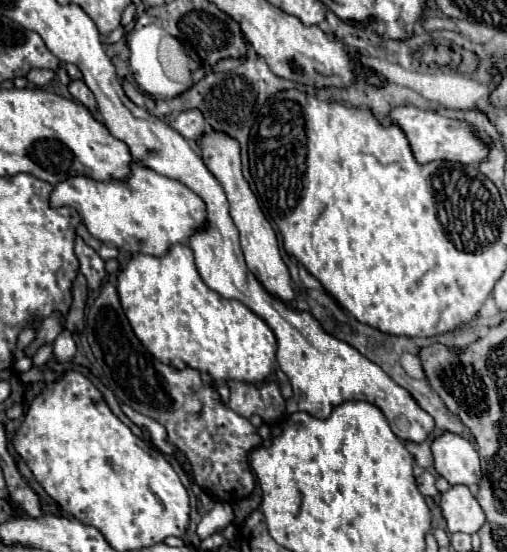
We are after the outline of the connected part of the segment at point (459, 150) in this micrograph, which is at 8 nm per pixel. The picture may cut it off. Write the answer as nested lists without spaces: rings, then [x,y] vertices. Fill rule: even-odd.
[[[413,105],[395,107],[389,117],[391,117],[391,121],[399,123],[399,127],[405,131],[405,135],[407,135],[407,139],[411,143],[411,151],[413,151],[413,155],[415,155],[415,159],[419,163],[445,159],[445,161],[457,161],[457,163],[477,167],[479,163],[483,163],[489,157],[491,143],[487,139],[479,137],[477,129],[467,121],[441,117],[439,113],[423,111],[423,109],[417,109]]]

